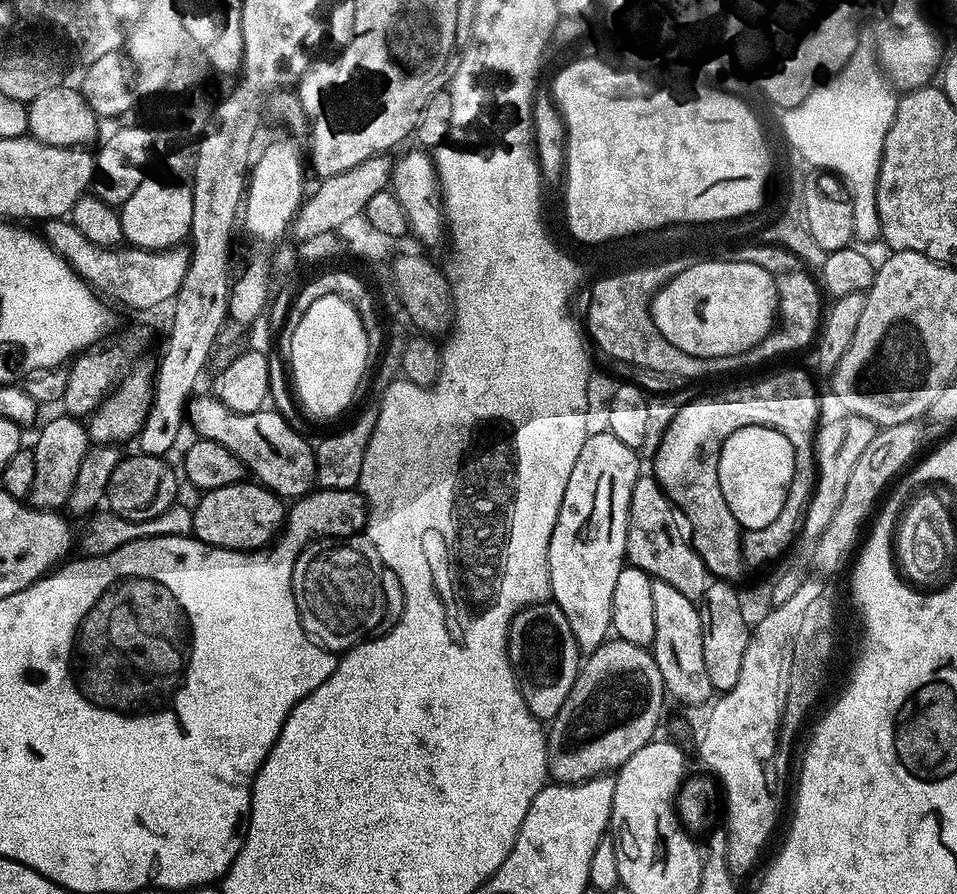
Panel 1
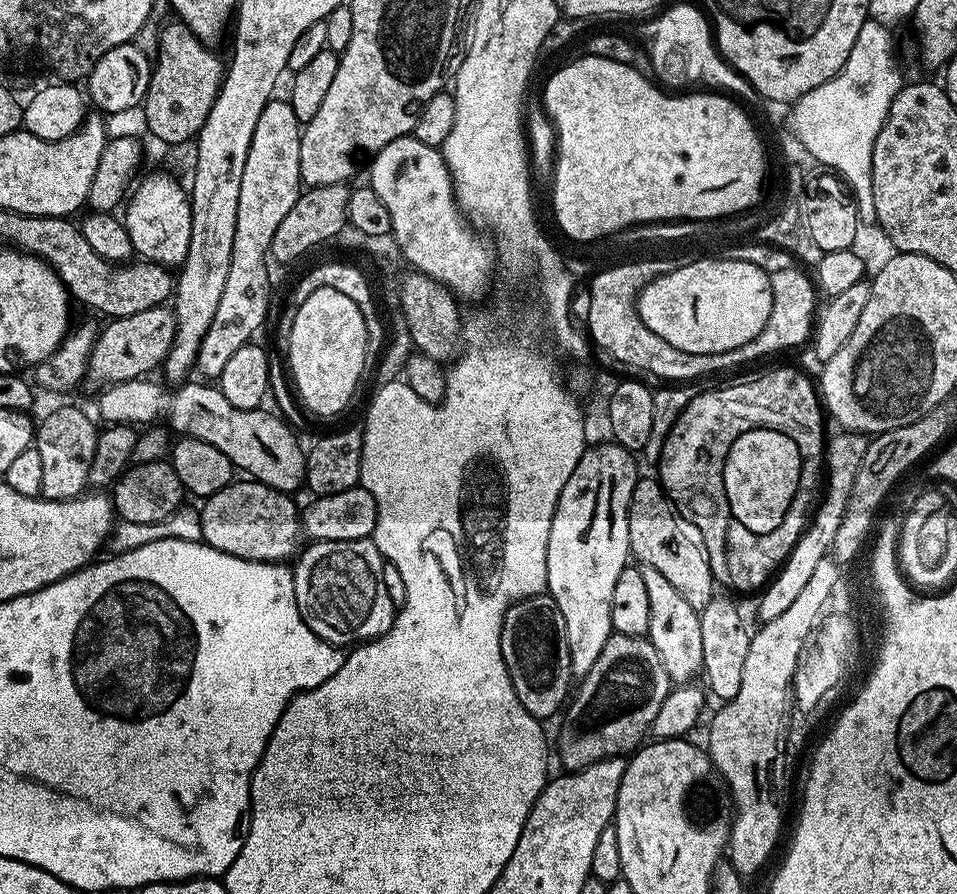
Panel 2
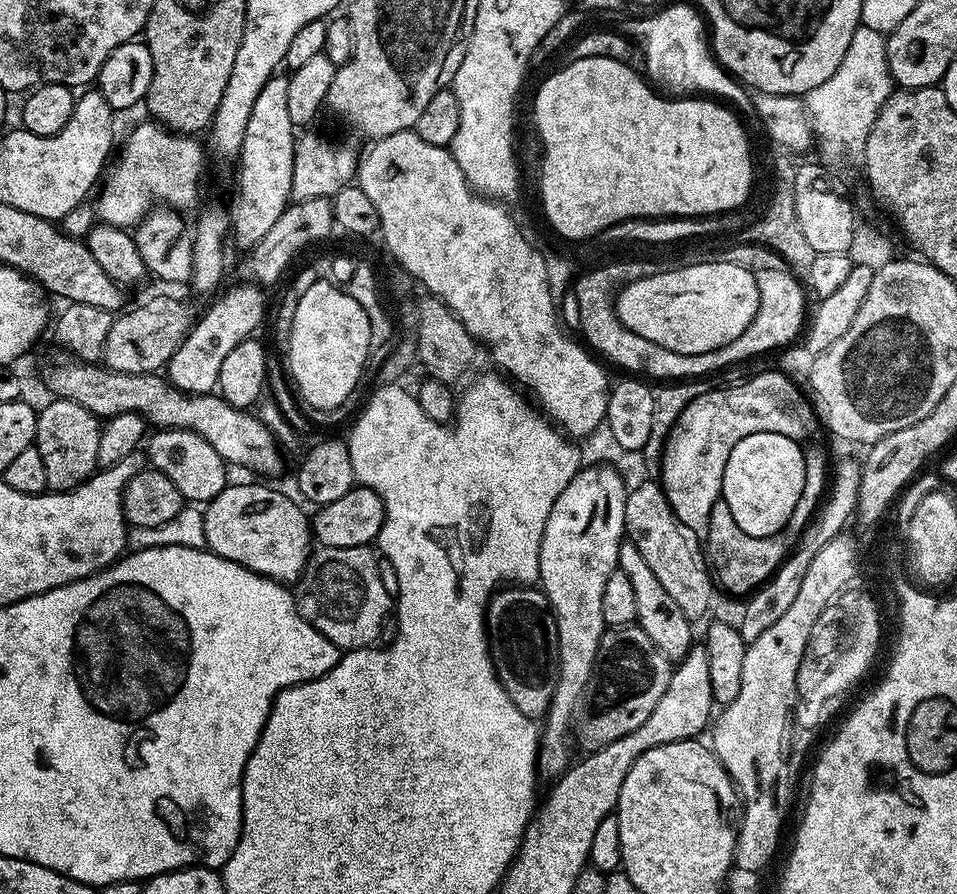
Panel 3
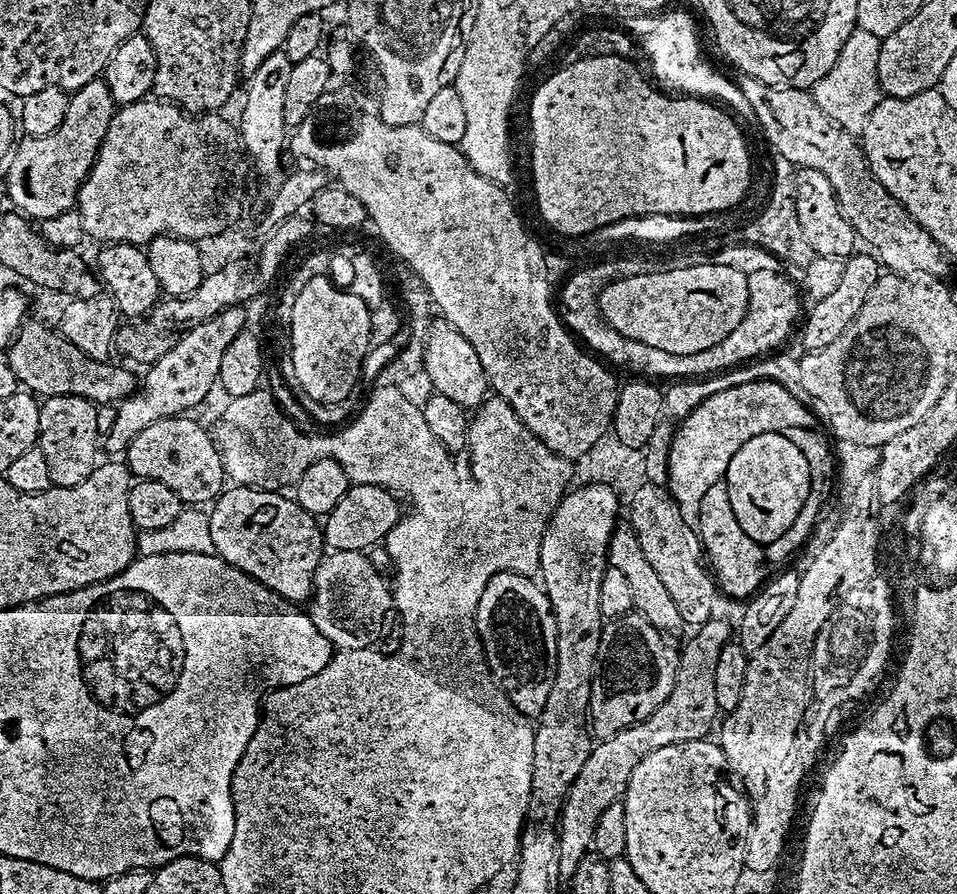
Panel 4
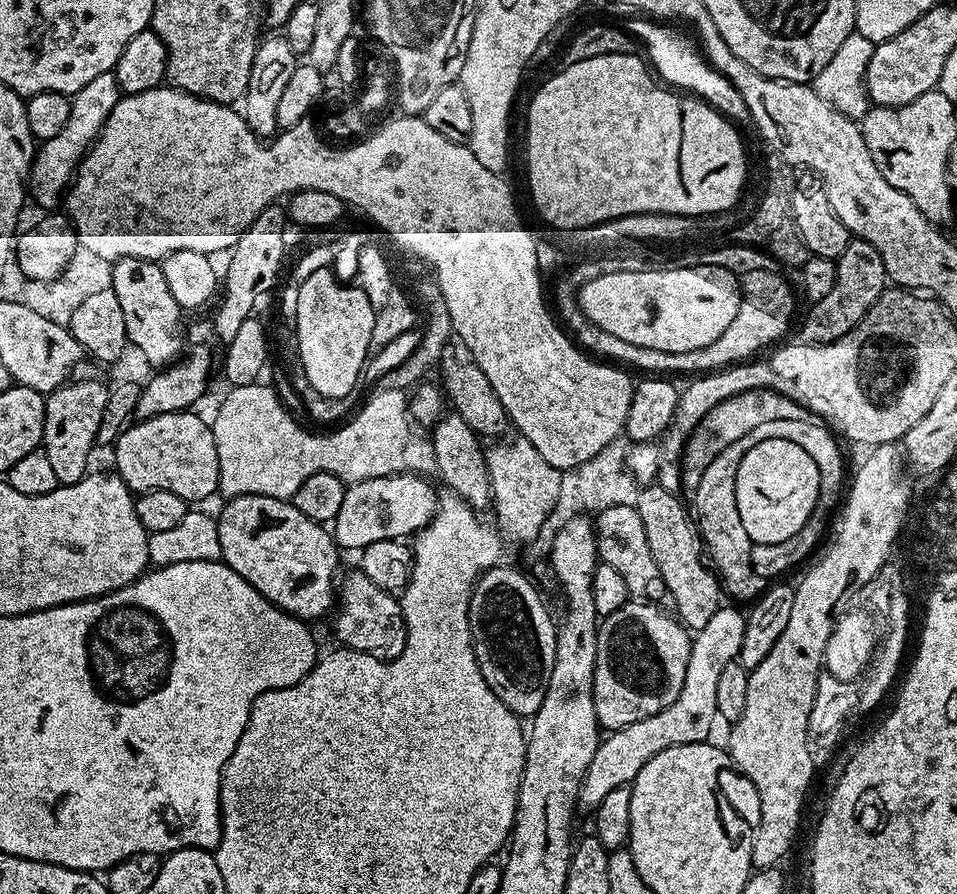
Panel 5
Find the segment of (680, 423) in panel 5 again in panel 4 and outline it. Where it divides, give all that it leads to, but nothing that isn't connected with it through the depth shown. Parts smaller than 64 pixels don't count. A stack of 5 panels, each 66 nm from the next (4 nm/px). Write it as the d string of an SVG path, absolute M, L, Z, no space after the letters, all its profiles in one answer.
M782 354L776 358L774 357L775 356L758 358L754 361L737 365L733 369L727 369L721 373L715 373L709 377L678 380L671 383L674 385L663 391L663 410L659 418L658 426L654 428L654 434L651 435L650 442L644 449L647 483L652 485L667 485L669 448L674 436L674 431L677 429L678 423L690 415L692 410L698 407L698 405L701 404L702 401L706 400L708 396L712 396L712 394L716 394L716 392L728 390L728 388L734 388L734 386L740 386L740 384L746 384L758 380L772 380L784 385L792 395L803 397L804 387L801 384L801 368L799 359L795 355L792 356L790 354Z

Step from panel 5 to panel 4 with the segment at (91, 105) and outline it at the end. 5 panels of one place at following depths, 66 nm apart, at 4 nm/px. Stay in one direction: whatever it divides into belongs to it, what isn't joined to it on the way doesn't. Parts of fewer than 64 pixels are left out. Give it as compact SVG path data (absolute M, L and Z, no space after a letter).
M102 78L91 80L77 92L71 93L68 97L66 118L62 122L62 126L58 126L56 132L41 136L24 136L15 145L6 164L8 167L8 196L12 199L11 207L36 222L43 222L63 212L73 211L80 194L80 187L83 186L85 178L88 177L94 166L96 151L102 146L102 142L106 138L106 130L117 111L118 106L110 94L110 86L106 86L106 82Z

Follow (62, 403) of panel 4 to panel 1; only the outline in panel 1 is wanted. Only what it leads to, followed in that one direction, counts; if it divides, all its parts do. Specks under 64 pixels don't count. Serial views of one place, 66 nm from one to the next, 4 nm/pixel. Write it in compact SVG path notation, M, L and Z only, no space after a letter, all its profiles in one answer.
M57 414L53 420L46 421L32 448L34 484L26 497L27 503L34 508L63 509L73 489L74 478L78 476L78 466L82 466L89 447L90 437L77 417Z

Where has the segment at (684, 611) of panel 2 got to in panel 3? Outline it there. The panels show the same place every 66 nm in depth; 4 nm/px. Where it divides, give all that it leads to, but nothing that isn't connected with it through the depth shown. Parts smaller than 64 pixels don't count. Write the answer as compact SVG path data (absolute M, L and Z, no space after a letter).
M630 542L621 543L618 550L618 568L626 574L626 578L630 578L630 582L634 582L634 598L638 601L636 611L638 627L650 637L654 646L658 646L658 650L662 650L662 654L669 662L683 660L686 653L694 646L693 621L688 620L686 614L682 614L678 602L674 602L674 598L670 598L669 592L663 588L662 582L658 582L658 577L655 576L654 570L650 570L646 558L642 558L638 546Z

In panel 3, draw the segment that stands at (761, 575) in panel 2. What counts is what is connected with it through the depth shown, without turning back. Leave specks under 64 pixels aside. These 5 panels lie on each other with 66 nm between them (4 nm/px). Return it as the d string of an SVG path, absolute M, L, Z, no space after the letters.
M719 500L709 517L709 528L704 537L706 552L712 563L717 581L732 594L751 595L764 583L771 579L773 572L787 559L791 546L795 543L802 528L799 525L798 509L788 519L786 528L781 533L767 536L766 538L754 538L746 534L730 513L730 508L724 501Z

